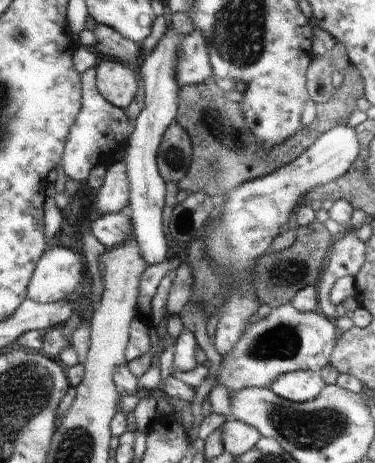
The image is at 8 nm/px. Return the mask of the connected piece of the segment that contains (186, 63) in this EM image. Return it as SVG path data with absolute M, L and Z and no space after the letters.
M194 29L179 42L179 62L175 78L181 87L202 83L209 76L213 76L213 70L207 54L207 44L203 34Z

